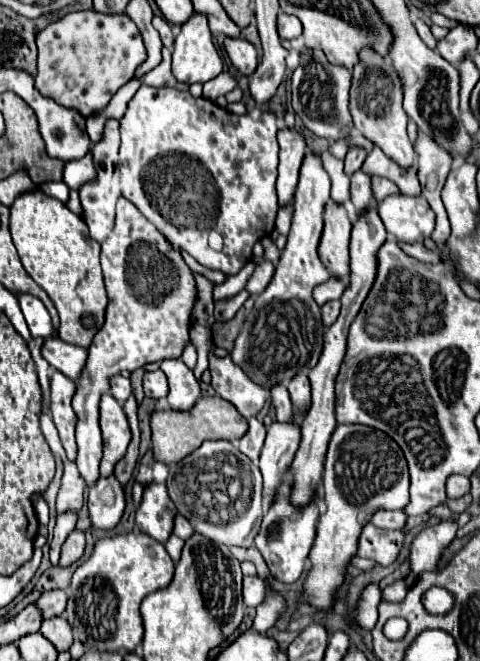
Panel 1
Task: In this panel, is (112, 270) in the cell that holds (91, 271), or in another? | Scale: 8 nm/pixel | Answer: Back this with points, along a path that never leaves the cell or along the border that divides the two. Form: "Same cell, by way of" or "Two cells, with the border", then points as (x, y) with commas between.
Two cells, with the border (88, 349), (96, 333), (103, 327), (108, 306), (108, 294), (104, 283), (102, 266), (100, 265), (100, 243)

